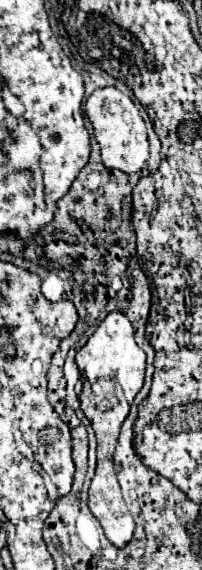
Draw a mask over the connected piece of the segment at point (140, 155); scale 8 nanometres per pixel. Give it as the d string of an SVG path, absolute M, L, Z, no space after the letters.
M104 86L90 94L86 100L84 112L94 126L94 136L101 149L101 159L104 166L120 170L126 174L137 173L148 162L148 130L140 116L136 104L118 88Z

